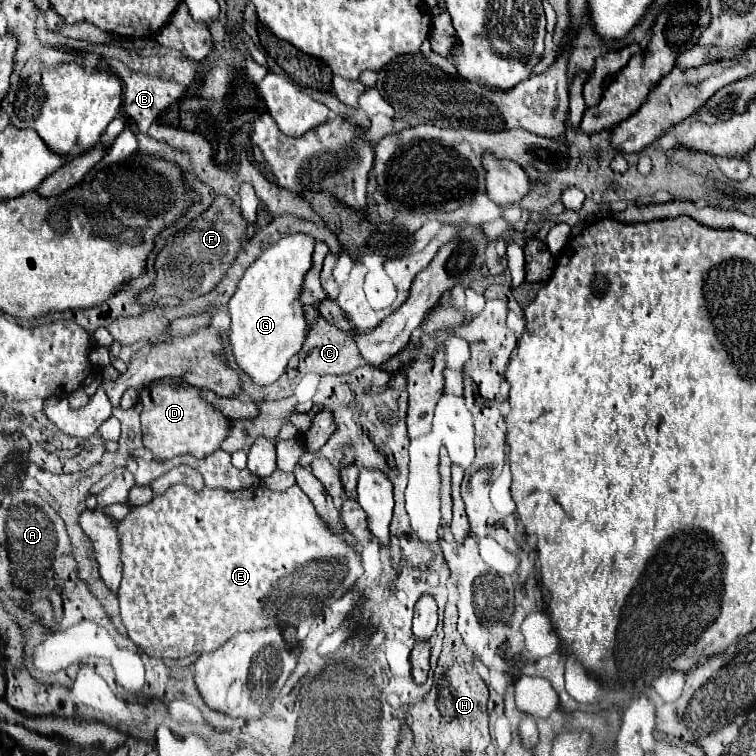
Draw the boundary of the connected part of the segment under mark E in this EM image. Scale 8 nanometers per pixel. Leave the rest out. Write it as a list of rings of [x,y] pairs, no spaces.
[[[176,484],[164,492],[164,496],[154,496],[148,504],[130,508],[130,514],[118,524],[118,540],[120,540],[120,560],[124,564],[124,576],[118,590],[120,600],[120,616],[126,626],[128,638],[142,648],[152,658],[184,658],[190,654],[210,654],[218,646],[226,644],[232,636],[240,632],[256,632],[266,628],[282,628],[282,626],[298,626],[302,618],[308,618],[316,612],[320,606],[330,606],[334,600],[338,600],[342,594],[346,594],[356,580],[364,574],[364,568],[360,564],[360,556],[352,550],[350,542],[346,538],[336,536],[332,530],[324,526],[324,522],[318,518],[310,498],[300,490],[298,484],[294,484],[286,492],[274,492],[266,486],[256,486],[236,492],[224,492],[224,490],[210,490],[204,488],[200,494],[194,492],[188,486]]]

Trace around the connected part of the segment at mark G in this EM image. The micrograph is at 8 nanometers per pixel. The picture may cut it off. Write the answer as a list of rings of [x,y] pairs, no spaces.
[[[292,234],[284,236],[278,240],[274,246],[264,250],[260,258],[244,272],[238,290],[228,302],[228,314],[230,314],[230,328],[228,328],[228,340],[230,348],[234,350],[236,364],[240,370],[244,370],[250,380],[258,386],[270,386],[274,384],[286,370],[288,360],[300,352],[304,338],[306,338],[306,322],[304,322],[304,312],[302,312],[302,302],[298,300],[300,288],[304,282],[304,274],[312,266],[312,250],[314,250],[314,240],[306,234]]]

